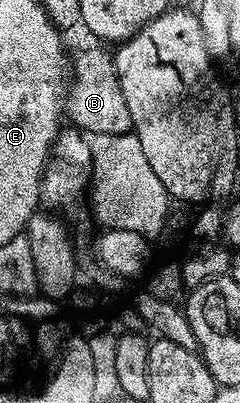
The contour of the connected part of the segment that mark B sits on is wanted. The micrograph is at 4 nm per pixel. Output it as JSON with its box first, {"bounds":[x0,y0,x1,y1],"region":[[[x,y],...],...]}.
{"bounds":[63,43,133,134],"region":[[[93,43],[71,57],[71,76],[67,81],[67,96],[63,105],[78,130],[86,134],[128,133],[133,128],[131,111],[127,111],[127,99],[123,99],[123,87],[119,83],[113,53],[104,44]]]}

